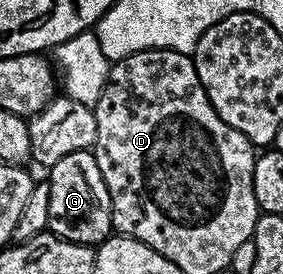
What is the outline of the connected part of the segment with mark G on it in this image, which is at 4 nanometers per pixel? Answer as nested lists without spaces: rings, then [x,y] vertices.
[[[90,150],[69,153],[49,169],[49,221],[51,234],[74,243],[98,245],[112,234],[111,198]]]

